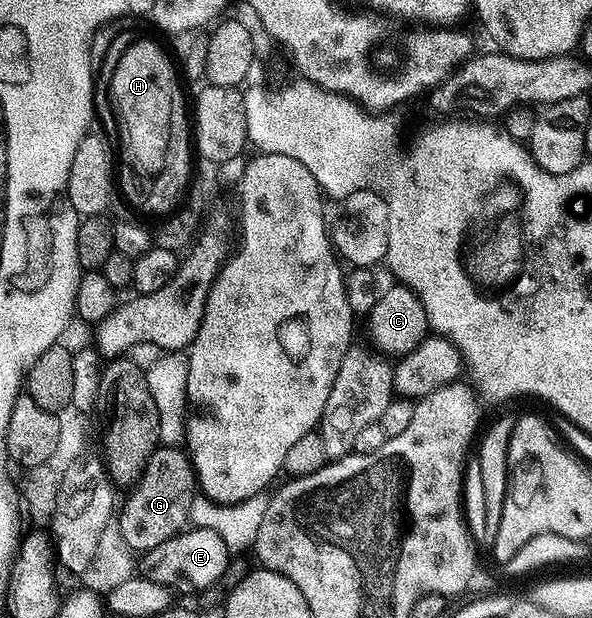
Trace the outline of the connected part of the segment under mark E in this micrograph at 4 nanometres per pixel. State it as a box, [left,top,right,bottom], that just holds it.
[139,526,230,589]

